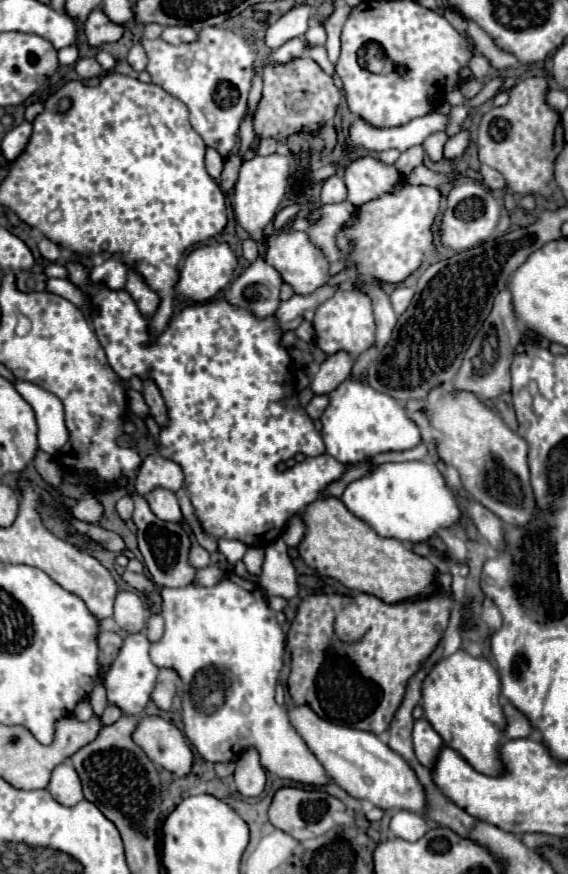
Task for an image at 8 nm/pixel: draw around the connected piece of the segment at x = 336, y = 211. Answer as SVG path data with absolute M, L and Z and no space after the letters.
M344 201L344 203L334 203L334 205L322 205L318 211L310 215L316 223L308 227L308 235L318 247L322 247L330 263L342 257L342 249L338 249L336 245L336 233L340 225L348 217L352 217L354 211L356 209L350 205L350 201Z

